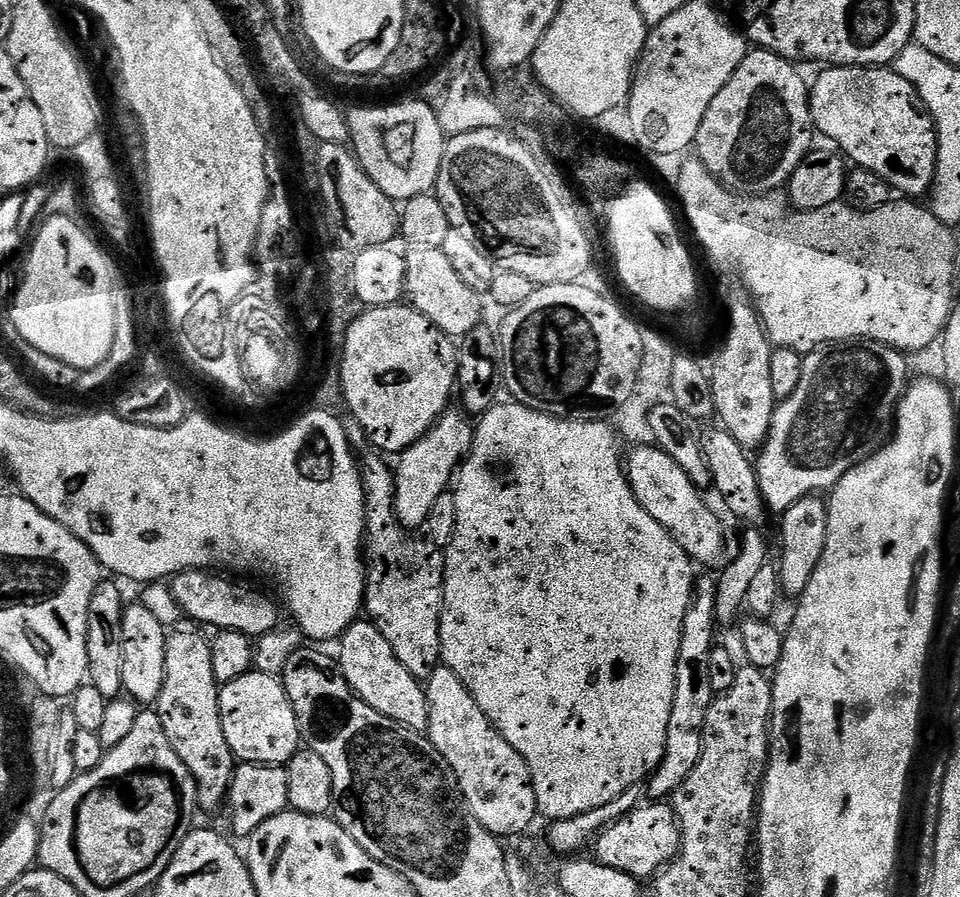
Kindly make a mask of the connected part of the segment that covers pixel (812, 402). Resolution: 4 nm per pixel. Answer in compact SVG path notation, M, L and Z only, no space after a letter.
M867 342L820 347L803 357L804 369L798 388L788 400L777 403L768 438L754 460L760 492L771 511L773 508L777 514L783 514L802 498L835 489L851 468L884 447L894 428L896 410L910 384L907 359L899 348Z

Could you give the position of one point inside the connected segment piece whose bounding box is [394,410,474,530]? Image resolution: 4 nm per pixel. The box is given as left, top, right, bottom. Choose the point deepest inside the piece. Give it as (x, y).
(426, 468)

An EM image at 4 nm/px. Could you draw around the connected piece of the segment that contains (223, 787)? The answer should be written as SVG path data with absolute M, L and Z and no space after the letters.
M175 632L168 637L166 682L158 701L158 715L164 733L196 780L199 807L216 808L219 804L221 807L232 787L232 773L236 771L238 761L222 730L221 685L214 674L212 645L209 637L200 632Z

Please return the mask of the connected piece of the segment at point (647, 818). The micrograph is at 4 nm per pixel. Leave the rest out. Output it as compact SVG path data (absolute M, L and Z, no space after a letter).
M668 802L648 803L633 808L621 820L613 820L595 837L596 860L613 867L616 871L624 871L637 878L644 878L644 876L652 878L665 865L676 859L682 843L680 820L676 816L676 811Z

